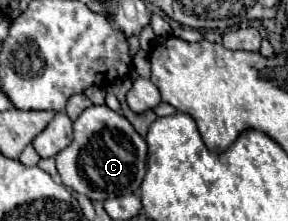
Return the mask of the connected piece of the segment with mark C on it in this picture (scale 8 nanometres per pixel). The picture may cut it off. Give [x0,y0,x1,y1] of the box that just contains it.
[55,105,147,201]

